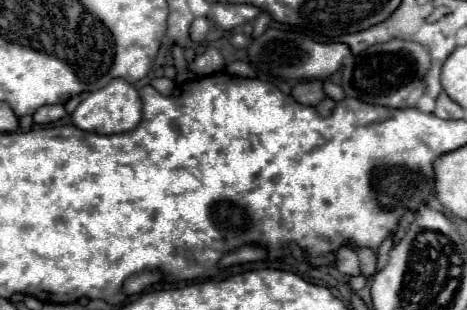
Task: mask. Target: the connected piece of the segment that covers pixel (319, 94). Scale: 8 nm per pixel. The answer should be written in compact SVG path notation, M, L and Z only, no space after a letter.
M302 81L292 89L292 95L302 105L318 105L322 99L326 99L326 93L322 89L322 81Z

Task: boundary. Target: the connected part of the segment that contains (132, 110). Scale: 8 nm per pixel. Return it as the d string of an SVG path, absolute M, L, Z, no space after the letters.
M112 79L106 87L86 95L82 103L72 113L72 123L88 133L100 135L114 135L114 133L128 133L132 131L142 117L142 103L138 91L124 79Z

